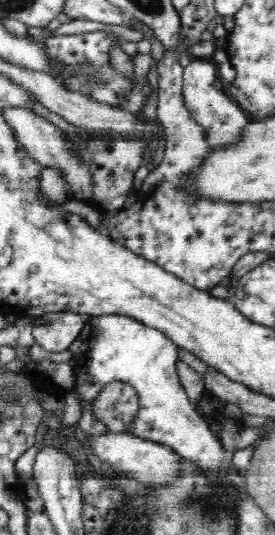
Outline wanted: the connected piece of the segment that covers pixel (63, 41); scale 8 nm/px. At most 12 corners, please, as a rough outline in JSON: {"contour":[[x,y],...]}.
{"contour":[[50,36],[47,61],[63,87],[114,109],[142,111],[153,59],[130,57],[134,77],[109,64],[118,37]]}

